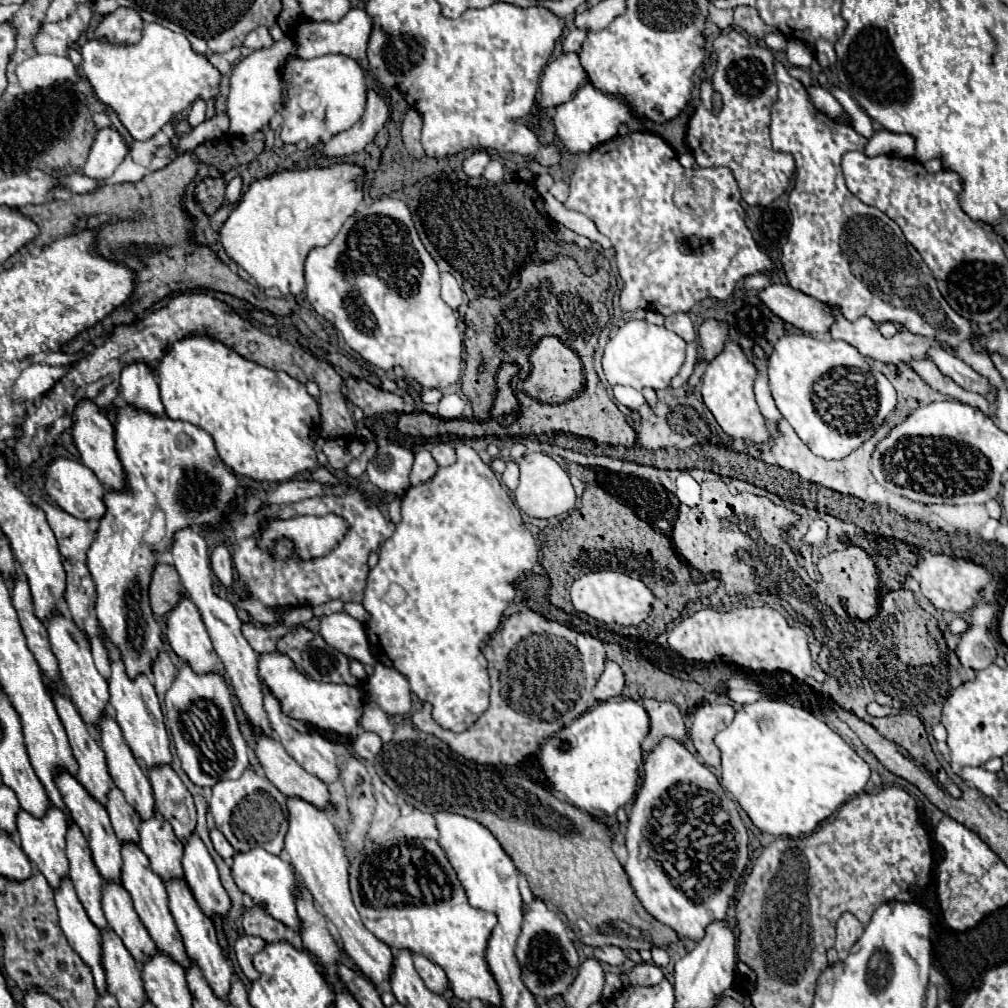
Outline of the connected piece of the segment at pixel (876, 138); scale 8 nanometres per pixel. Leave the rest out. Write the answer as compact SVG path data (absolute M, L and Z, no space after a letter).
M875 130L873 136L867 140L867 146L863 154L869 154L869 158L877 154L893 154L895 158L915 158L915 144L913 138L907 134L893 134L887 130Z

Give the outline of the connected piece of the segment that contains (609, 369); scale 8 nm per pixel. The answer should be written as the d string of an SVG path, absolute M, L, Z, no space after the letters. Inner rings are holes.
M629 320L623 324L617 334L607 342L603 354L605 378L611 386L631 386L643 390L645 386L653 390L663 390L669 386L671 378L679 374L685 362L685 340L665 326L653 326L645 320Z

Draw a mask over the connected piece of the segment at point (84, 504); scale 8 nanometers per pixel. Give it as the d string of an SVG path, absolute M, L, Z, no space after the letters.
M63 456L53 458L45 468L45 490L57 506L61 506L65 512L69 512L75 518L99 520L105 514L105 504L101 500L105 488L101 486L97 476L87 466L83 466L79 460L69 460Z

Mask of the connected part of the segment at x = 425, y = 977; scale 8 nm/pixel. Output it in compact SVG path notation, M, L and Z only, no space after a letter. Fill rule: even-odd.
M413 954L413 962L415 962L417 974L421 976L421 980L425 982L425 986L431 992L441 994L447 988L447 976L445 976L445 972L437 964L433 964L431 960L427 960L421 954Z

